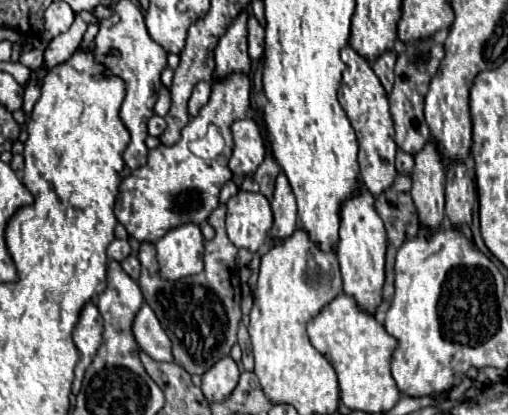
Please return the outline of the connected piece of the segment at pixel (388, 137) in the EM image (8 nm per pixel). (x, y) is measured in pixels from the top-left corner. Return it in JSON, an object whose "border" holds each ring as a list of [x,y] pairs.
{"border":[[[345,47],[341,51],[341,59],[347,65],[345,73],[343,73],[343,81],[341,81],[341,89],[339,89],[339,101],[345,109],[345,113],[349,115],[349,121],[357,133],[357,143],[359,143],[359,177],[365,183],[365,187],[377,197],[381,193],[385,193],[395,177],[395,153],[397,153],[397,145],[395,145],[395,131],[393,131],[393,119],[389,115],[389,101],[387,101],[387,93],[379,81],[379,77],[373,73],[371,63],[359,55],[353,47]]]}

